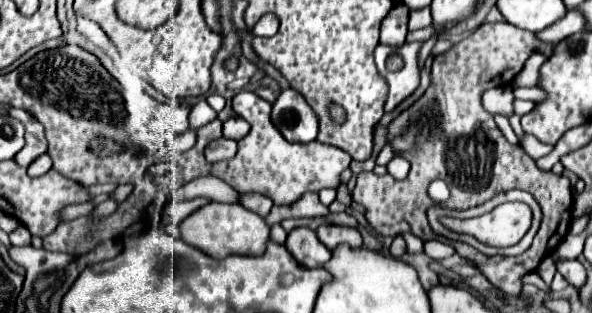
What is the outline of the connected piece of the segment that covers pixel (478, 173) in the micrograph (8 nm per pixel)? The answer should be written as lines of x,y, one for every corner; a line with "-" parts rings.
484,23
470,37
456,43
450,51
434,57
432,81
426,93
388,125
386,143
396,155
400,153
410,161
412,167
408,177
404,181
396,181
392,175
378,177
376,173
358,173
356,177
352,199
366,207
366,219
380,235
396,237
404,231
410,231
422,241
438,239
444,243
446,239
436,235
424,217
424,211
434,205
428,195
428,185
440,177
444,177
450,187
448,207
452,209
476,207
492,199
498,191
530,191
540,203
543,217
538,235
524,255
486,257
470,245
452,243
456,253
462,259
472,261
496,289
506,295
520,297
522,277
536,271
538,263
550,255
568,233
572,185
564,175
538,169
536,161
520,145
506,141
490,113
486,113
482,107
482,93
490,87
510,83
534,51
550,55
552,47
554,45
540,41
534,33
518,29
510,23

